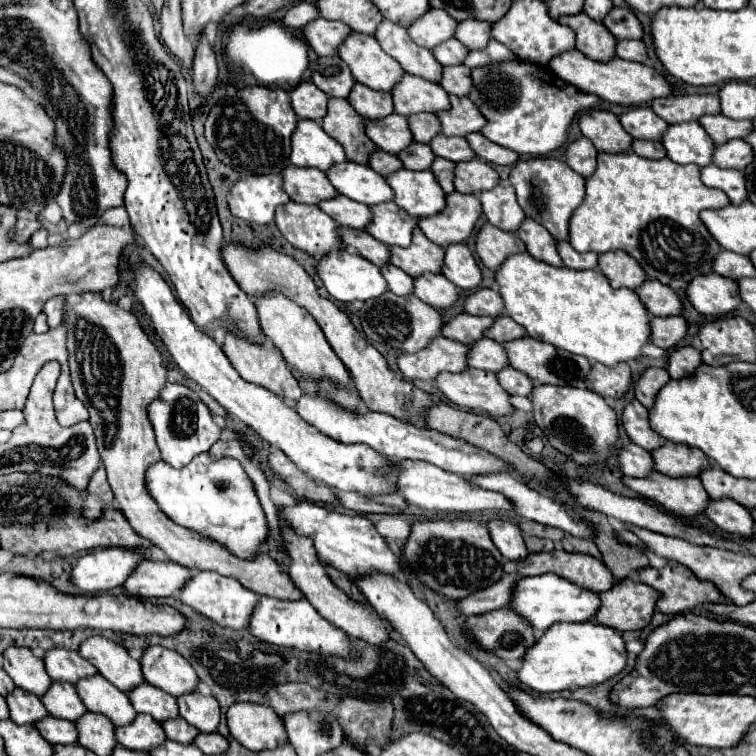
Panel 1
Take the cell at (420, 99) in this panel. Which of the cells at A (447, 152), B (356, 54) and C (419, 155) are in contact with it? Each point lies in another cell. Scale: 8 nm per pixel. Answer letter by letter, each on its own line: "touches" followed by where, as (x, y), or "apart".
A: apart
B: touches (397, 82)
C: apart

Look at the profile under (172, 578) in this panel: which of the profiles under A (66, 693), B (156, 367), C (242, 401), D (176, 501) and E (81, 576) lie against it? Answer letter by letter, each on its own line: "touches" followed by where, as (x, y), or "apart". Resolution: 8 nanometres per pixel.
A: apart
B: touches (180, 564)
C: apart
D: apart
E: touches (133, 571)

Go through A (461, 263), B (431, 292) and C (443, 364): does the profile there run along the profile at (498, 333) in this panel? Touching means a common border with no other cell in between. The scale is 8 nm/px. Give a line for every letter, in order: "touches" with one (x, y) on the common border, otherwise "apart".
A: apart
B: apart
C: apart

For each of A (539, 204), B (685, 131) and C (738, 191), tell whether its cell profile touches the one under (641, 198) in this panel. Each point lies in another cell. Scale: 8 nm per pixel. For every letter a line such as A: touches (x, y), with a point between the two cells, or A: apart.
A: touches (574, 209)
B: touches (682, 163)
C: touches (713, 187)

